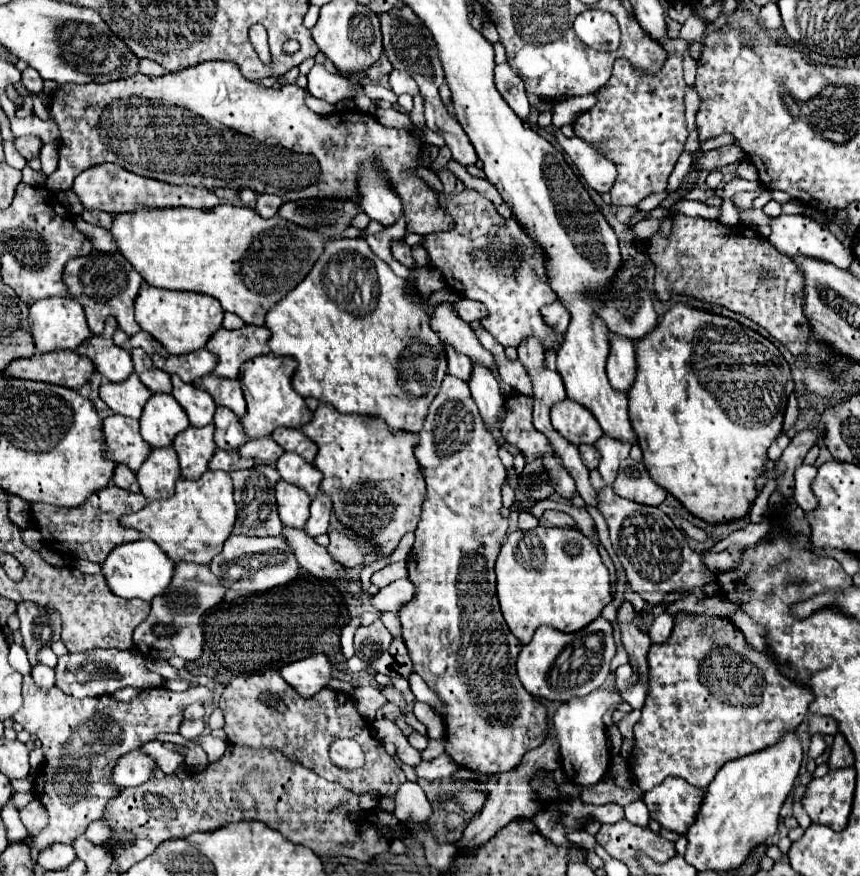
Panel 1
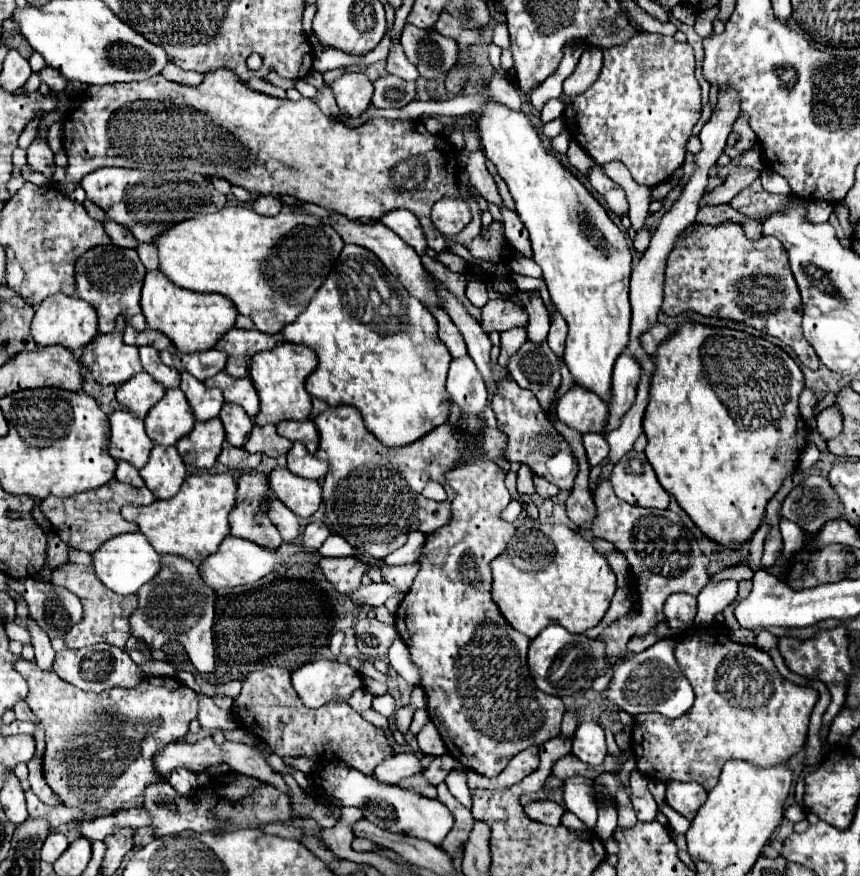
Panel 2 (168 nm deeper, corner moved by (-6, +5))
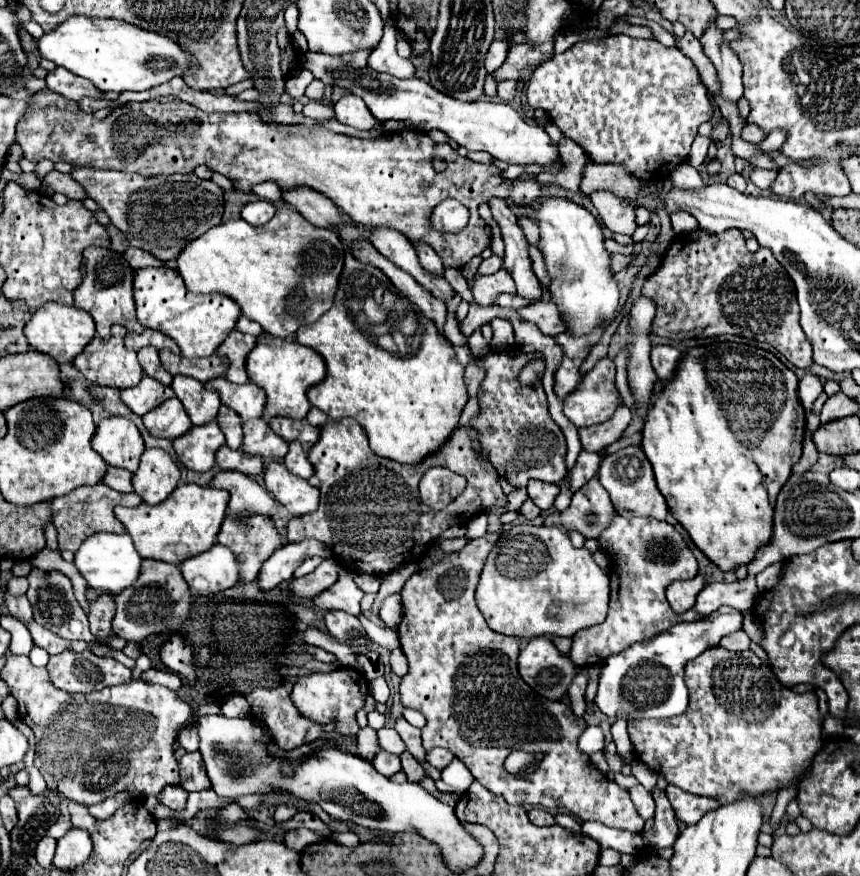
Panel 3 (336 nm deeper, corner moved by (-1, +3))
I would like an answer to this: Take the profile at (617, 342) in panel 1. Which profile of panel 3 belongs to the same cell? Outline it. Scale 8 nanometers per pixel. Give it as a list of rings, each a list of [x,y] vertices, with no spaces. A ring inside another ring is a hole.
[[[620,404],[614,412],[614,416],[610,420],[606,420],[604,424],[596,424],[596,426],[588,426],[588,428],[580,428],[580,440],[582,440],[582,448],[588,448],[588,452],[602,452],[606,446],[610,446],[612,442],[616,442],[622,432],[628,428],[632,420],[632,412],[626,404]]]

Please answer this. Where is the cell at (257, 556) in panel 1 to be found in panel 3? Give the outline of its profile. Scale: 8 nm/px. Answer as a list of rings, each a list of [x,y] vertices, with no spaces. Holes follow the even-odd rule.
[[[214,544],[204,554],[192,556],[180,566],[190,592],[196,596],[208,596],[232,588],[240,582],[238,556],[224,544]]]

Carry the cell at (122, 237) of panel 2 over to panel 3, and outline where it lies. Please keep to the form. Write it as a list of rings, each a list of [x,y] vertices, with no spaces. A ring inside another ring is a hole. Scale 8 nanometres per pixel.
[[[126,248],[126,252],[122,254],[132,268],[146,268],[146,266],[162,266],[160,260],[156,260],[152,254],[144,252],[144,250],[138,250],[138,248]]]

